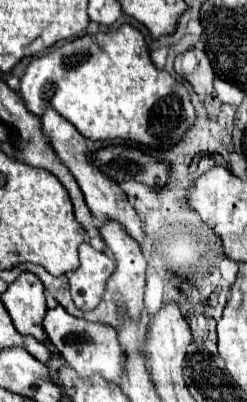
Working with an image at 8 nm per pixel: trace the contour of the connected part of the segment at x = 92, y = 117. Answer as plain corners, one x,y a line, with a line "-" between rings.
131,24
111,32
85,34
33,58
21,76
17,94
35,116
43,116
47,108
57,110
83,138
121,138
153,150
173,146
195,118
189,88
153,66
143,34

